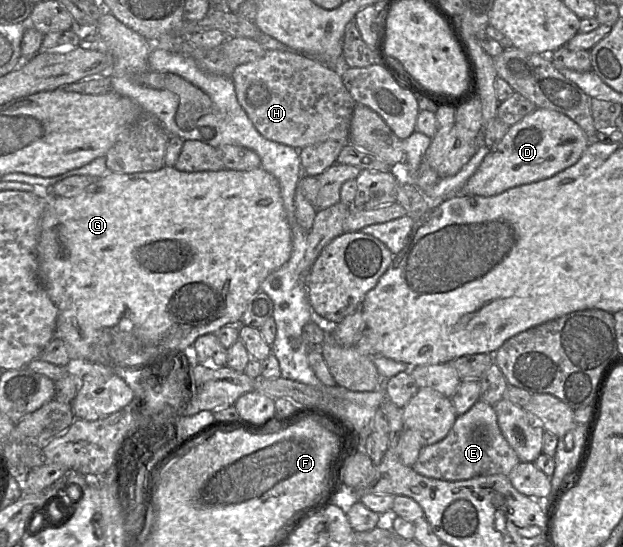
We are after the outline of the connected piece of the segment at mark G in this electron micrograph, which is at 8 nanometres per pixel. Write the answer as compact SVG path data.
M165 165L163 168L154 172L140 172L132 174L107 172L79 194L69 197L51 196L46 201L45 211L41 220L41 231L37 244L39 279L43 288L46 290L47 294L58 309L56 337L61 338L66 343L73 358L81 358L87 361L100 363L109 367L128 368L139 368L148 367L151 365L158 365L162 363L164 359L166 359L166 357L171 353L191 353L191 348L198 337L208 333L214 333L218 329L226 325L237 325L239 327L239 324L241 324L240 319L251 297L261 289L262 282L267 278L267 276L270 273L283 266L289 260L291 253L292 231L286 218L286 212L283 205L279 181L274 175L267 172L261 166L246 171L222 169L219 171L185 172L178 170L176 167Z

